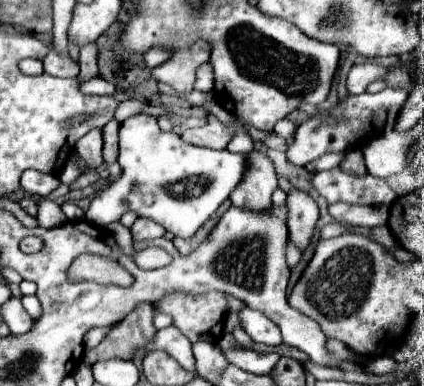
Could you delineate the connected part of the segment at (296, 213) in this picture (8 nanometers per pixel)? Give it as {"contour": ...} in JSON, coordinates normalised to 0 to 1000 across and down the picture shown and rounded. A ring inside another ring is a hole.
{"contour":[[[689,490],[679,495],[675,510],[675,547],[679,547],[675,578],[679,578],[684,619],[698,630],[708,650],[717,650],[736,619],[750,573],[750,531],[722,495]]]}

